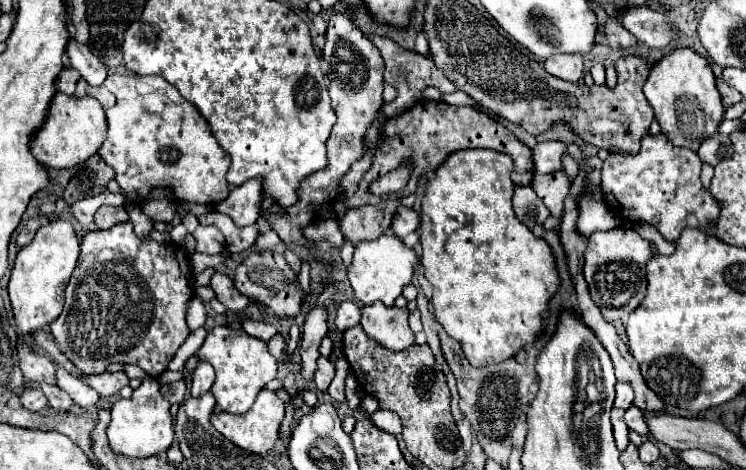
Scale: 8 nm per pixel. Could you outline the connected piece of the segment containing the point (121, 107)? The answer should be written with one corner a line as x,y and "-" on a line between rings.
111,75
111,77
107,77
107,81
105,81
103,85
117,97
117,103
115,103
111,109
107,109
107,125
109,125
109,129
107,129
107,139
105,139
105,143
101,145
99,153
101,153
101,157
105,159
105,163
115,169
115,173
117,173
117,175
115,175
115,181
119,183
121,195
125,197
127,203
135,203
135,205
141,207
141,205
145,205
145,203
149,203
149,201
155,201
155,191
153,191
153,189
167,189
167,191
175,197
175,203
217,205
217,203
221,203
221,201
227,197
227,193
231,191
231,187
229,187
229,183
227,183
227,179
225,179
227,169
229,169
229,165
231,165
229,155
221,149
221,145
217,145
217,139
211,135
211,131
209,131
205,119
201,117
201,113
197,113
197,109
195,109
189,101
185,101
185,99
181,97
181,93
177,93
177,89
175,89
173,85
169,85
163,77
137,77
137,75

